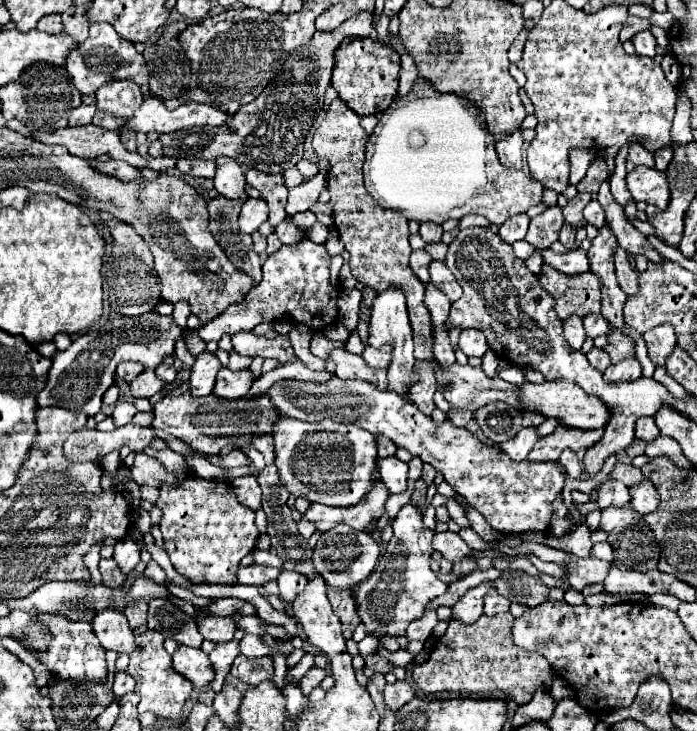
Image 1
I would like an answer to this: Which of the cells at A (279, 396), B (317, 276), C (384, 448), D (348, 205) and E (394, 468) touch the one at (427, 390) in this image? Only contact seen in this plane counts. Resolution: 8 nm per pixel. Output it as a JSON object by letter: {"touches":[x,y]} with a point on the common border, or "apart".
{"A":{"touches":[416,407]},"B":"apart","C":"apart","D":{"touches":[425,361]},"E":"apart"}

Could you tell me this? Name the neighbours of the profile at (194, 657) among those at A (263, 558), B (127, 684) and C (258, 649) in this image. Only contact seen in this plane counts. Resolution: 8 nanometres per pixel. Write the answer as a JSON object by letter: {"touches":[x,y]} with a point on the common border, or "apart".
{"A":"apart","B":"apart","C":"apart"}

